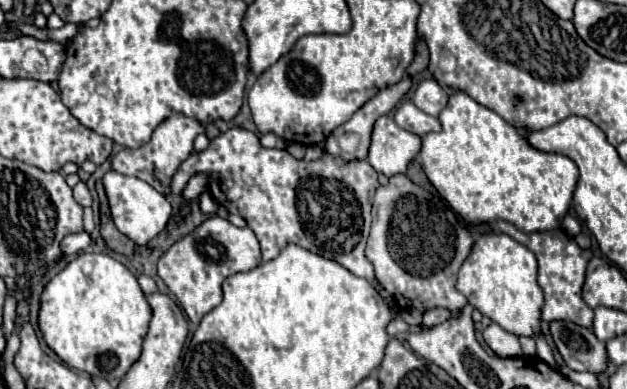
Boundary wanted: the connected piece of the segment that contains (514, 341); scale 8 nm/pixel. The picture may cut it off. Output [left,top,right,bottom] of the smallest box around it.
[482,323,524,357]

